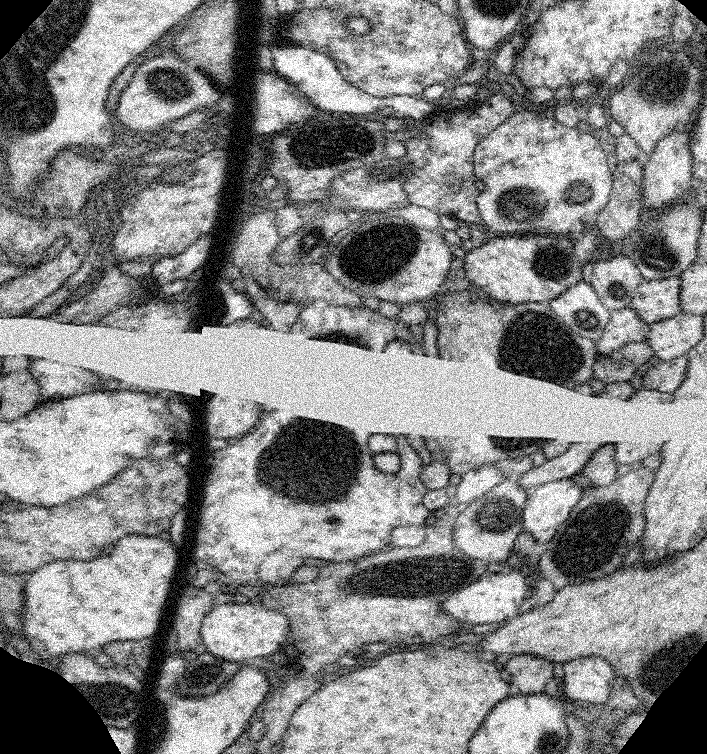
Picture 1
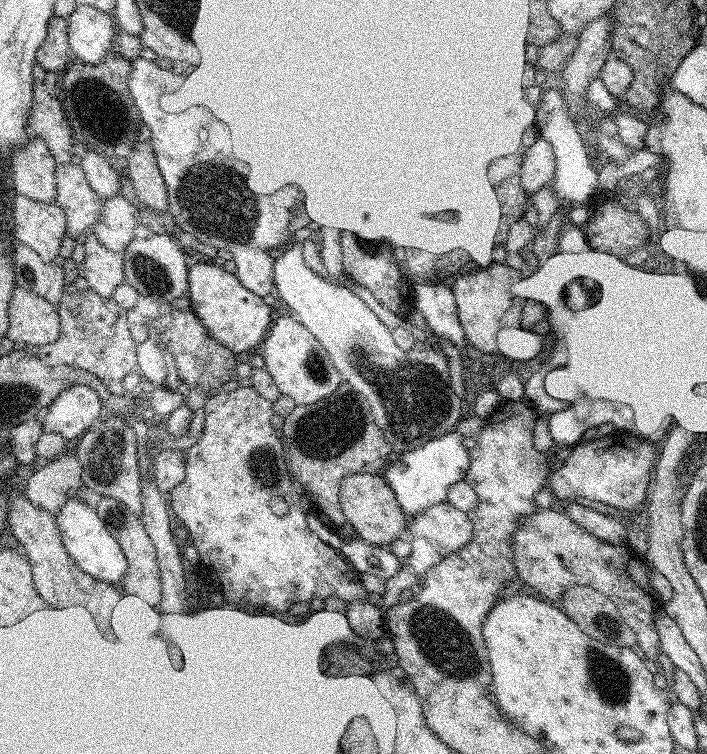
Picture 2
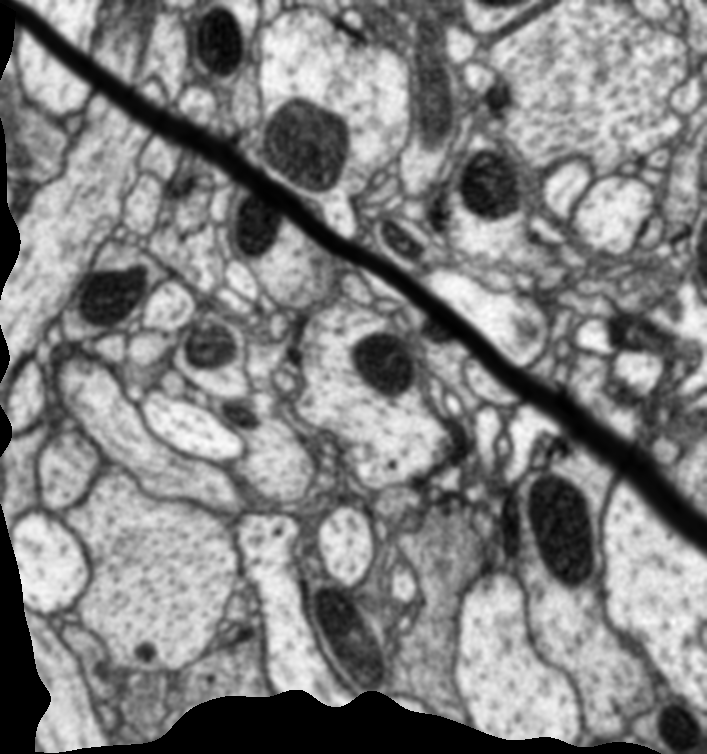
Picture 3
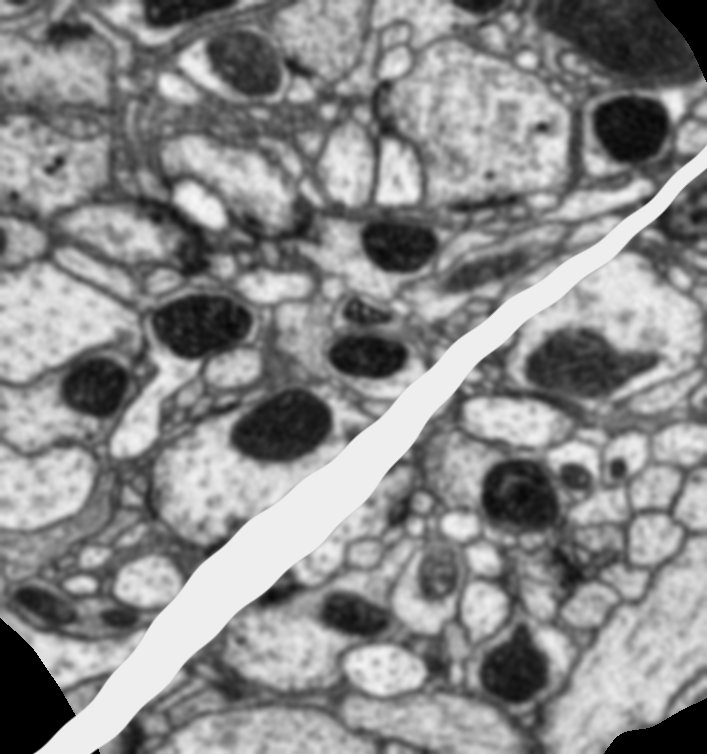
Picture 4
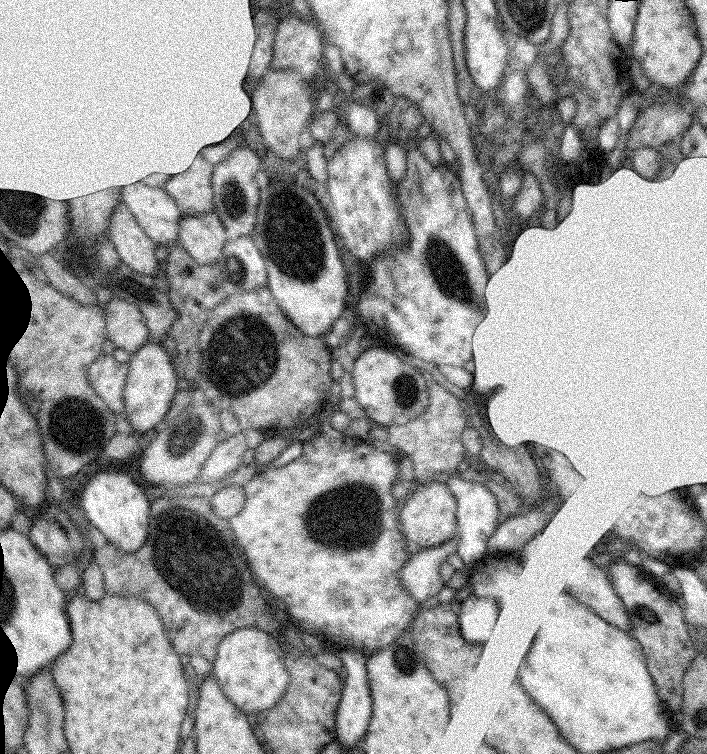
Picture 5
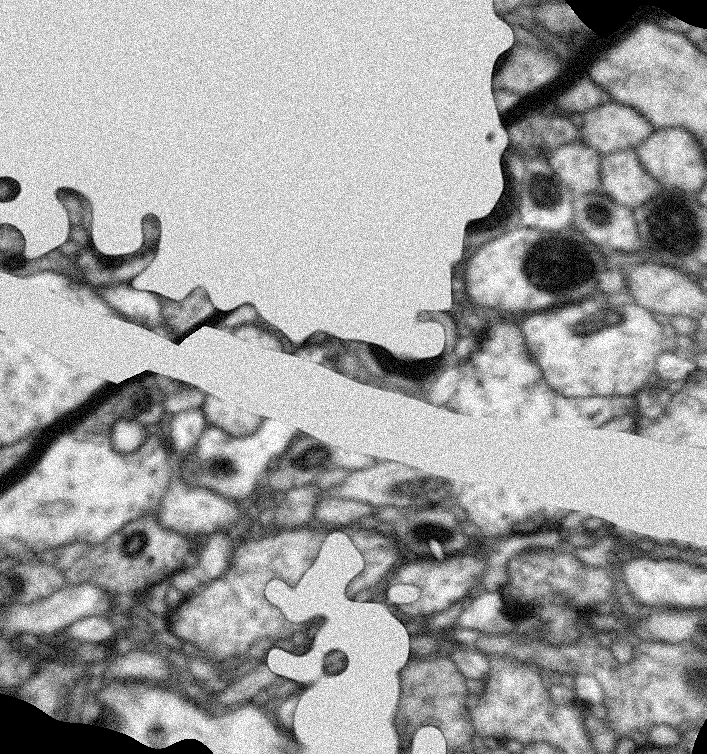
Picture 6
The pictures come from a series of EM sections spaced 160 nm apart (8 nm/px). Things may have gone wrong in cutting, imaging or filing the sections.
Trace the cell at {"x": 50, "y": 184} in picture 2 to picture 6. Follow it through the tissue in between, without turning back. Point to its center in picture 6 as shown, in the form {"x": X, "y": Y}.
{"x": 674, "y": 160}

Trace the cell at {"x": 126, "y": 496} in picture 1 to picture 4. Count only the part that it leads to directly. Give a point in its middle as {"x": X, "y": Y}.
{"x": 85, "y": 402}

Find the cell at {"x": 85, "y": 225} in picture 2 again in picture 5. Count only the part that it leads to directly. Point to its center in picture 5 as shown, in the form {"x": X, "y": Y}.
{"x": 190, "y": 190}

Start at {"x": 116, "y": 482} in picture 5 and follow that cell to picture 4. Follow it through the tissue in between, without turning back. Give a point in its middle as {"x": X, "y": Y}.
{"x": 384, "y": 670}

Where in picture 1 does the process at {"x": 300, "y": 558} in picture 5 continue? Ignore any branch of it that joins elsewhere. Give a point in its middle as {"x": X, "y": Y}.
{"x": 300, "y": 488}

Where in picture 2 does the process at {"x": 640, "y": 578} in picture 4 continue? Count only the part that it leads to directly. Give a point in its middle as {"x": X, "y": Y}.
{"x": 33, "y": 274}

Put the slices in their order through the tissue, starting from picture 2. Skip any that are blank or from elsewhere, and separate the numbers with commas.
2, 3, 4, 1, 6, 5

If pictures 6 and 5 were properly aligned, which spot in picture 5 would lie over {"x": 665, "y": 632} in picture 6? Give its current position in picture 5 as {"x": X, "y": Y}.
{"x": 537, "y": 53}

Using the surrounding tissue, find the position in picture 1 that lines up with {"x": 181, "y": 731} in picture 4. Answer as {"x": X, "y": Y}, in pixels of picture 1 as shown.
{"x": 285, "y": 735}

